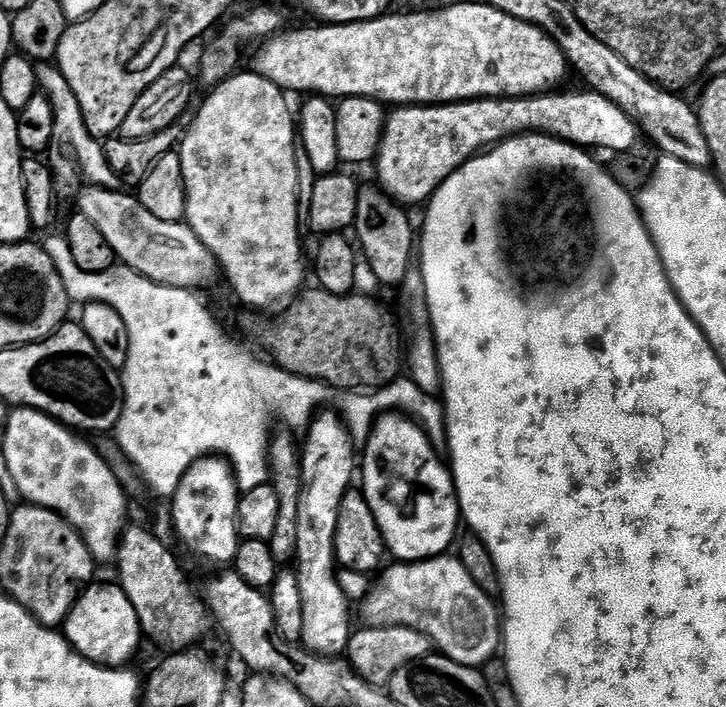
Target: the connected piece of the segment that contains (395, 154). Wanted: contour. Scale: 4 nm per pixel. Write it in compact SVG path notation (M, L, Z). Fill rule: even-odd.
M493 96L479 100L460 100L457 104L414 104L400 106L387 113L380 148L376 151L374 167L380 179L379 187L385 196L391 196L397 204L420 204L432 199L442 182L454 174L473 156L497 145L511 136L526 133L526 96Z

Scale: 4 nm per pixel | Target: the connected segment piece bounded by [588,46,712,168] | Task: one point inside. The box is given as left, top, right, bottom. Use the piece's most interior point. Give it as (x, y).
(674, 125)

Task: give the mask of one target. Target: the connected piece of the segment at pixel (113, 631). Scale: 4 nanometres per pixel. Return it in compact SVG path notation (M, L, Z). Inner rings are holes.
M89 583L76 599L75 606L68 611L68 619L62 625L62 635L92 663L105 668L119 668L127 665L127 660L140 648L142 629L138 610L119 583L96 583Z

